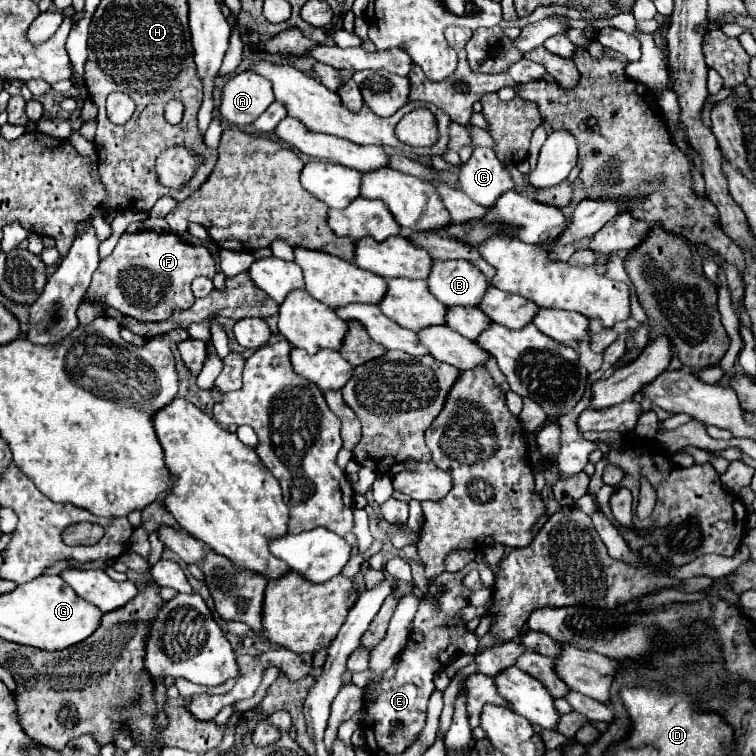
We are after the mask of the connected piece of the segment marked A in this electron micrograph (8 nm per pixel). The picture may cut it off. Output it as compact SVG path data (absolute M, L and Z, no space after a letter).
M240 72L222 90L220 116L234 126L252 124L274 102L272 82L256 72Z

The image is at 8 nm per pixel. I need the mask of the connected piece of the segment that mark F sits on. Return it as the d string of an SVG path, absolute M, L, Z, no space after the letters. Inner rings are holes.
M140 230L120 236L114 252L100 262L92 276L88 296L108 304L140 322L162 322L174 310L188 310L194 304L190 284L196 276L214 276L216 264L208 248L182 242L174 234Z

